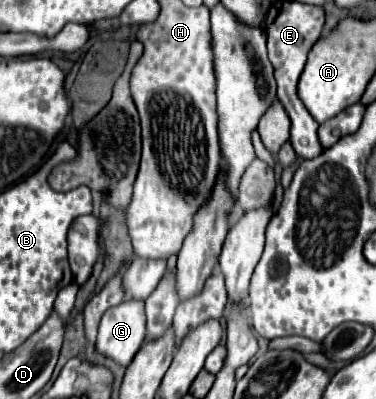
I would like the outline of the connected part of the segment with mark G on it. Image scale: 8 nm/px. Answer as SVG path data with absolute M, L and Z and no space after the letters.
M126 301L110 311L100 321L96 349L118 363L120 367L128 367L138 349L142 347L146 335L146 315L144 303Z

